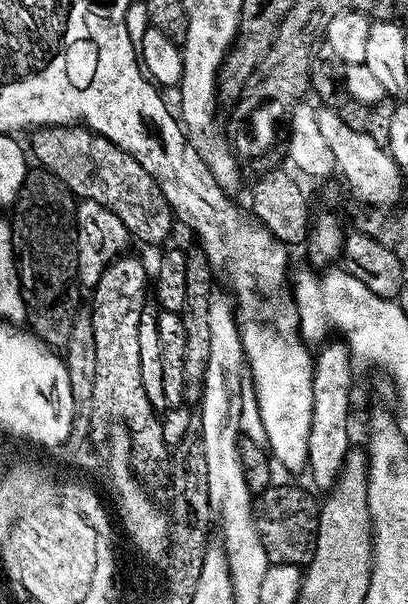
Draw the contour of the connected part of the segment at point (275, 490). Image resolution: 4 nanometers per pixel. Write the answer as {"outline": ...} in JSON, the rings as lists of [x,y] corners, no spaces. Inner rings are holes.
{"outline":[[[277,484],[257,493],[253,501],[256,534],[260,534],[260,542],[271,564],[305,566],[316,550],[319,501],[314,501],[304,489],[294,484]]]}

